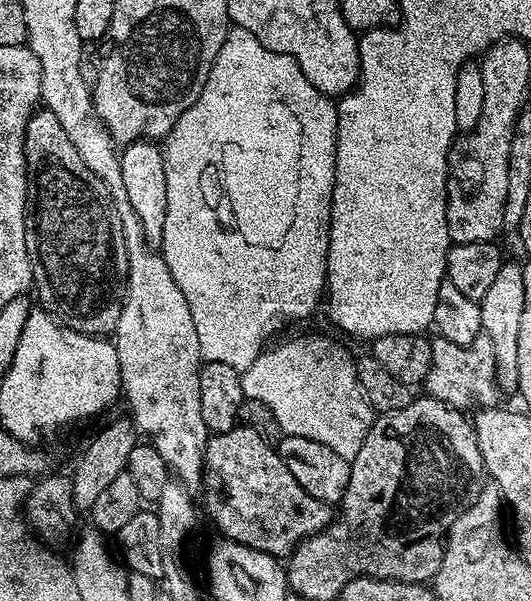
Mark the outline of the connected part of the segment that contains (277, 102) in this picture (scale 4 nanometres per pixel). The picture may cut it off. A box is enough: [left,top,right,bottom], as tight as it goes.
[162,26,338,367]

